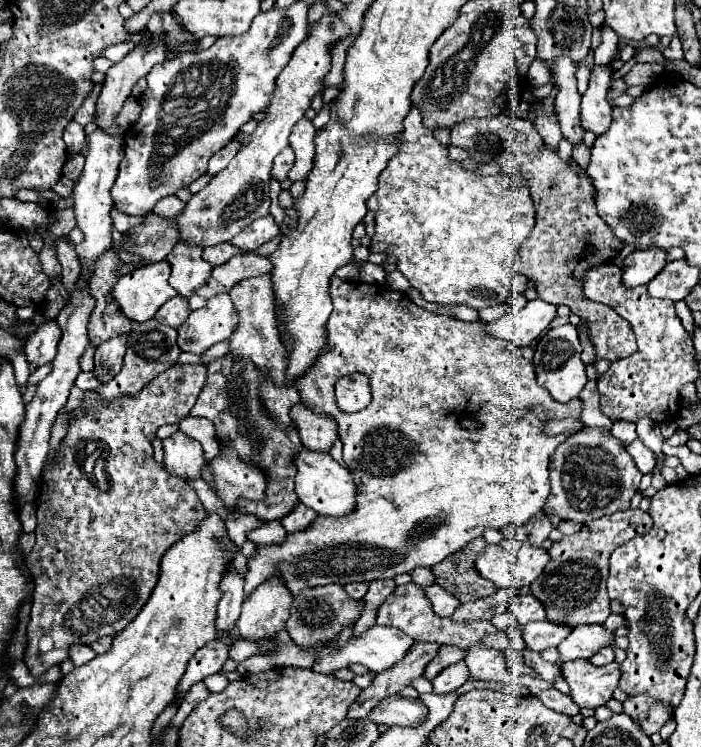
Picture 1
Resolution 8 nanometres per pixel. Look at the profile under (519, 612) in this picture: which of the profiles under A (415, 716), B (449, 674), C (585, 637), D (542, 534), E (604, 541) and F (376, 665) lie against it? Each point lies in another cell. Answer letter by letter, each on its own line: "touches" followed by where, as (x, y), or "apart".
A: apart
B: apart
C: apart
D: apart
E: touches (541, 603)
F: apart

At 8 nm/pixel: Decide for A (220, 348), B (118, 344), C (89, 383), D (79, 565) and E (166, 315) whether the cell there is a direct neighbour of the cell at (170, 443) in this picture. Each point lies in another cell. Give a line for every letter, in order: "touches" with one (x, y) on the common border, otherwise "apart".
A: apart
B: apart
C: apart
D: touches (173, 476)
E: apart

